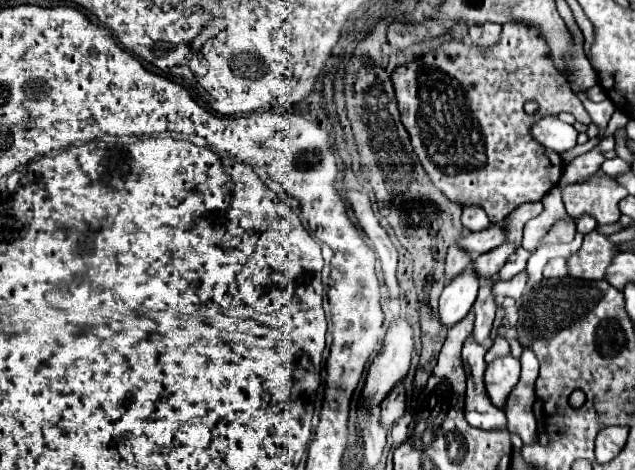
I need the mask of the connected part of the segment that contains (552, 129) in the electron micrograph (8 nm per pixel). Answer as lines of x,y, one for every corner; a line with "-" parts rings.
557,116
541,118
533,126
531,134
539,144
555,150
557,154
561,154
561,152
565,152
577,144
577,130
571,124
561,122

